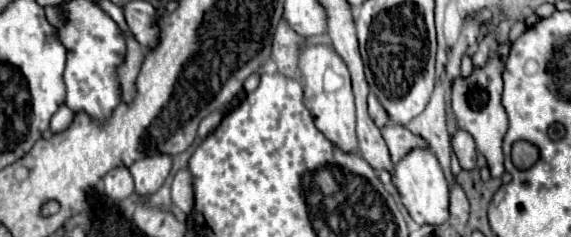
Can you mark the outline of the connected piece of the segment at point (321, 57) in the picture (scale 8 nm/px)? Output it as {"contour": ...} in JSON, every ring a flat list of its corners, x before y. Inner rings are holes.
{"contour":[[310,43,310,47,302,49,302,83,304,83,304,103,310,109,310,115,324,137,328,137,340,151,358,153,356,139,356,111,354,111,354,95,350,85,350,75,342,59,338,59,336,51,326,43]]}

